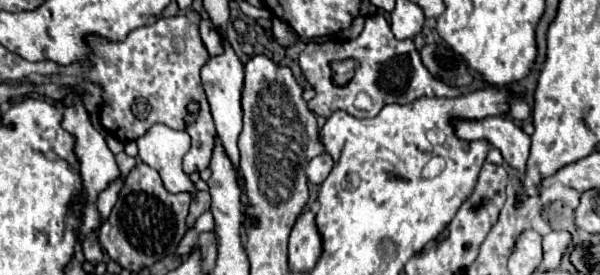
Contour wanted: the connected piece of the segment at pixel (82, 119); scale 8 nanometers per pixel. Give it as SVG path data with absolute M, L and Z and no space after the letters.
M68 91L66 97L62 101L56 103L62 109L62 127L72 133L76 137L76 155L80 161L80 175L82 175L82 183L84 183L84 193L86 193L86 205L78 207L74 205L74 209L78 209L82 213L82 227L80 227L80 239L84 239L88 233L92 233L98 225L100 225L100 217L96 211L96 195L108 187L108 183L112 179L116 179L118 175L118 165L114 161L112 151L108 149L104 135L100 131L96 131L90 123L90 115L82 103L82 97L76 91Z

